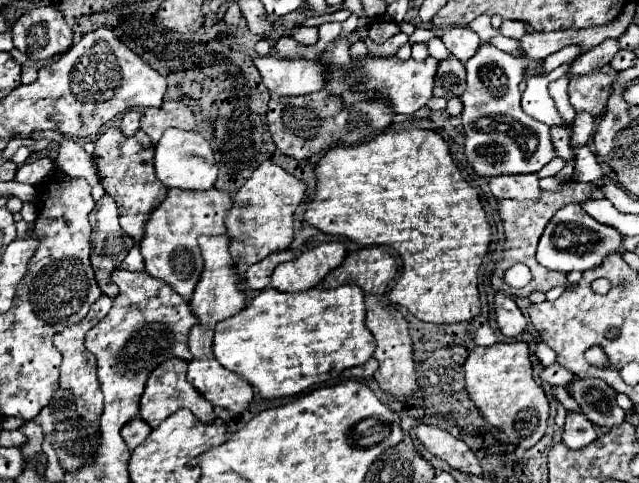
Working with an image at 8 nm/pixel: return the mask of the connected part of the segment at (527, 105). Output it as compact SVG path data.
M567 63L559 65L555 71L551 71L551 73L544 76L529 77L523 72L523 79L527 84L521 97L523 111L527 115L531 115L533 119L545 123L545 125L563 125L565 121L559 117L554 101L549 97L548 85L550 81L559 79L567 73L569 73Z

